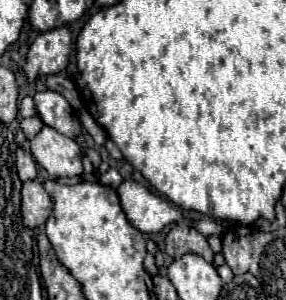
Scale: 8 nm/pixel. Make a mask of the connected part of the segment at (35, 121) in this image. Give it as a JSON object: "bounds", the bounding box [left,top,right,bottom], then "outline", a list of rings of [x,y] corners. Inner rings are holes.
{"bounds":[20,115,44,141],"outline":[[[34,115],[34,117],[30,117],[30,119],[22,119],[20,121],[20,129],[22,129],[22,133],[26,135],[26,139],[28,141],[32,141],[32,137],[36,137],[38,135],[38,131],[44,127],[44,123],[40,121],[40,117],[38,115]]]}

